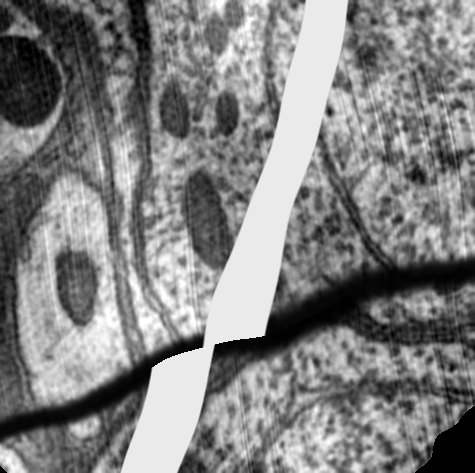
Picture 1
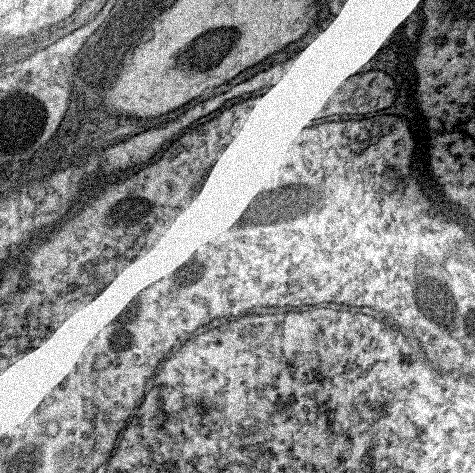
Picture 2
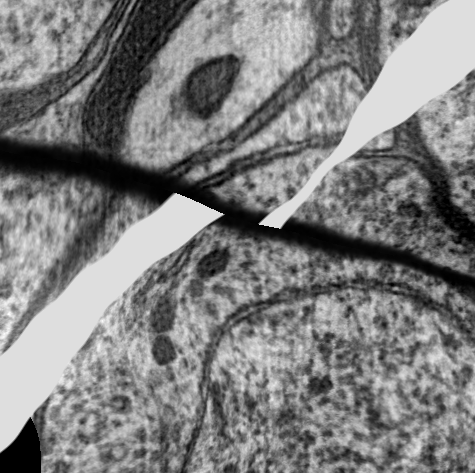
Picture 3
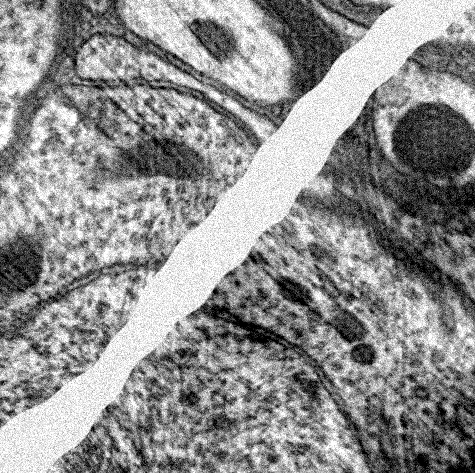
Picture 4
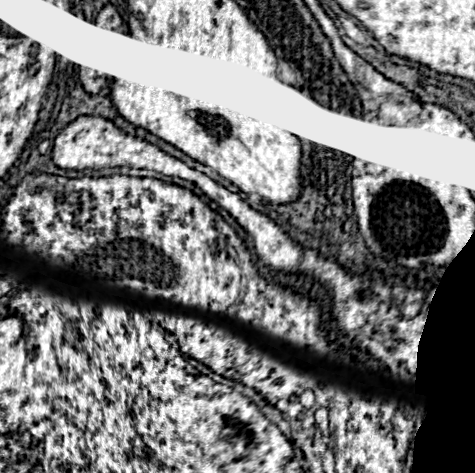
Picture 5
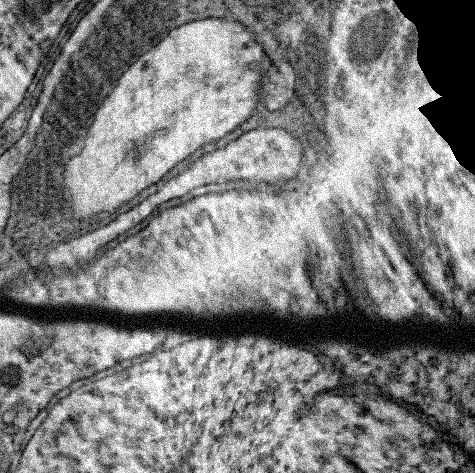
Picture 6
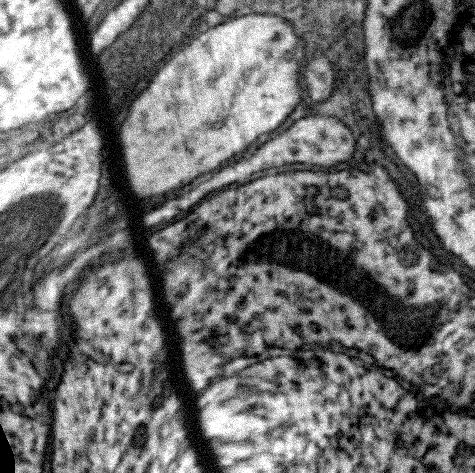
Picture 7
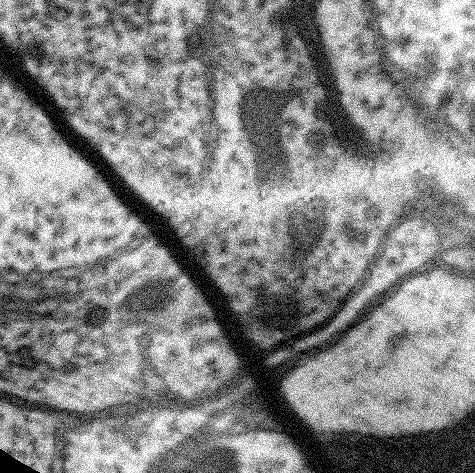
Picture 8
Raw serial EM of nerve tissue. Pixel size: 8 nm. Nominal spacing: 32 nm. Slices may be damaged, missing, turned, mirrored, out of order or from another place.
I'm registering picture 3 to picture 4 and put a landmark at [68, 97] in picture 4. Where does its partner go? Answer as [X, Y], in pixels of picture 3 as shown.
[399, 168]

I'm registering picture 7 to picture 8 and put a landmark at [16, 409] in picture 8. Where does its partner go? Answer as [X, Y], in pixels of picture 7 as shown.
[39, 466]

